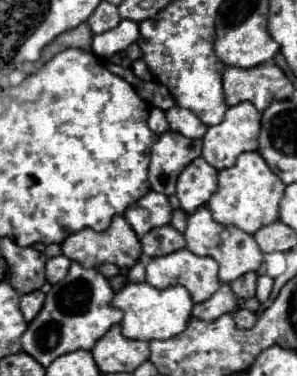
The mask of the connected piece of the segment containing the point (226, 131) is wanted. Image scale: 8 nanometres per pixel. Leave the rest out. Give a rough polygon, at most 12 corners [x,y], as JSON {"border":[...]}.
{"border":[[248,101],[208,127],[202,157],[216,169],[258,149],[262,113]]}

